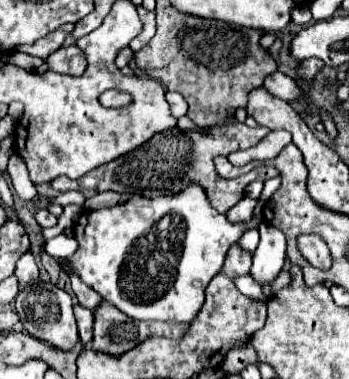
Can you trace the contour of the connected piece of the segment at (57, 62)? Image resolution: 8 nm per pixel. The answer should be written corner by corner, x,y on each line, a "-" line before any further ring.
68,46
52,52
46,58
46,64
48,64
48,70
58,74
68,74
68,76
80,76
86,70
84,52
78,46

